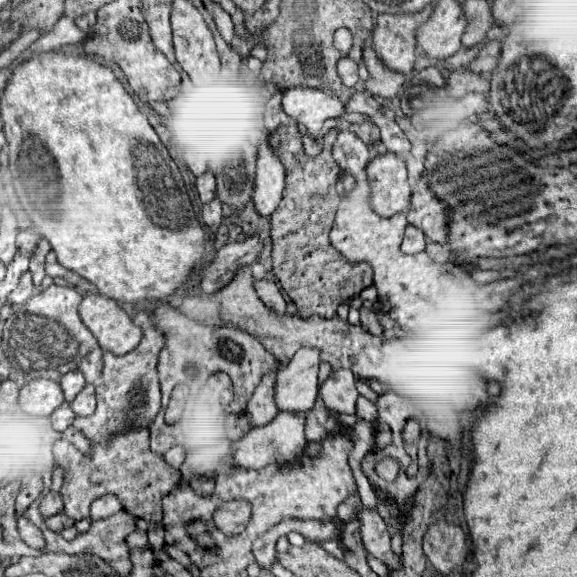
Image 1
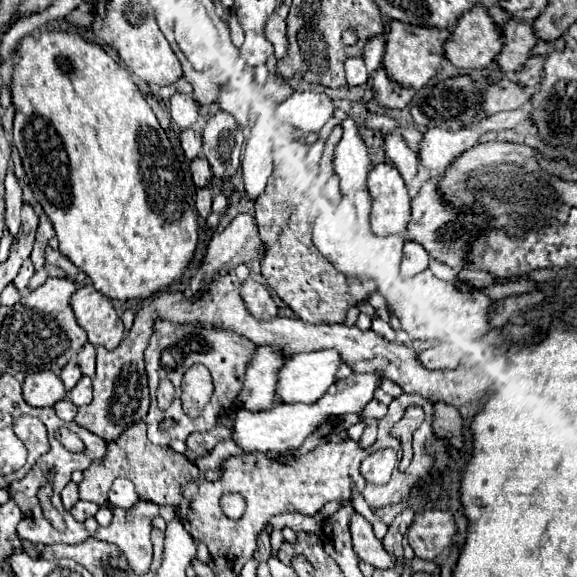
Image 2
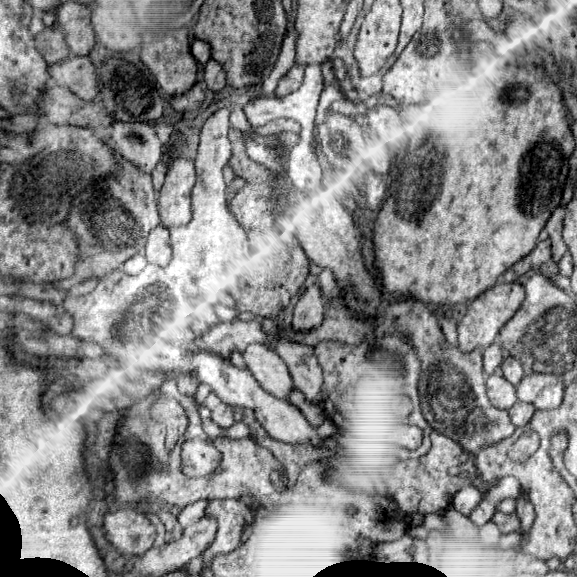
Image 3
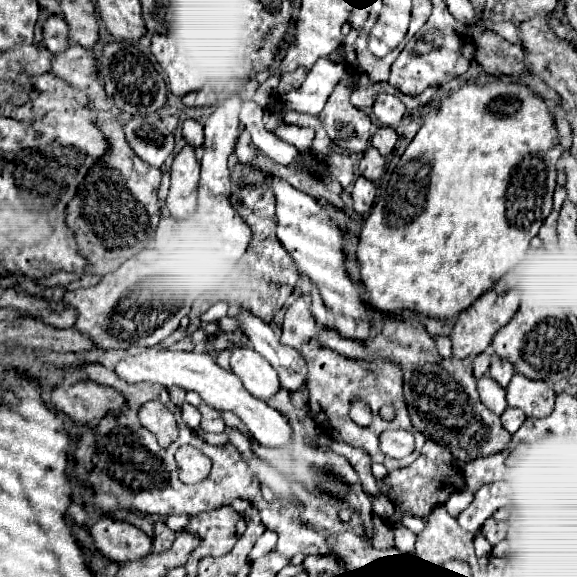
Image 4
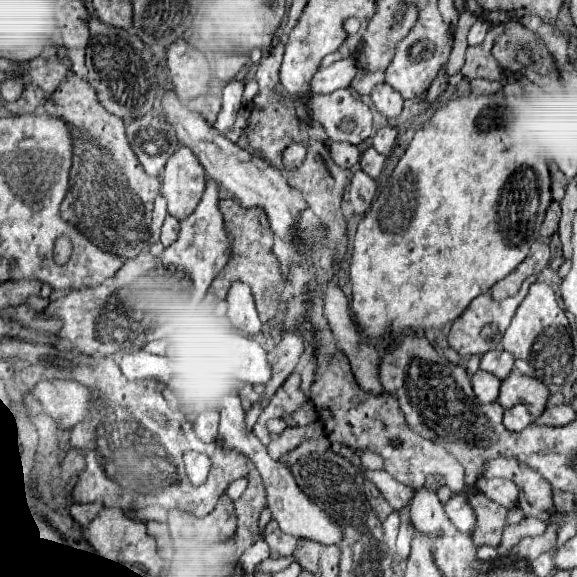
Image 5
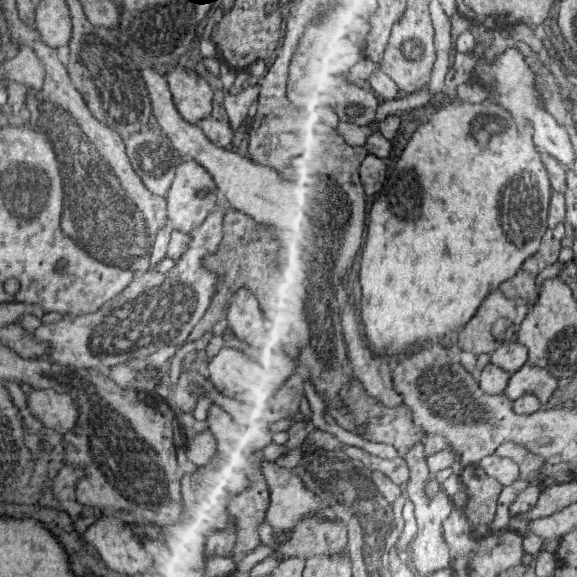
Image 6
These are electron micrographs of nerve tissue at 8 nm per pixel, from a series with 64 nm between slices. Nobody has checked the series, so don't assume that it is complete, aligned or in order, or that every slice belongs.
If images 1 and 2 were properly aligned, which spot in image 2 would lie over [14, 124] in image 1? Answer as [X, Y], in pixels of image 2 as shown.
[15, 92]

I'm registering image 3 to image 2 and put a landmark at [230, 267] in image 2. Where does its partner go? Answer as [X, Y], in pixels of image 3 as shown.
[341, 264]

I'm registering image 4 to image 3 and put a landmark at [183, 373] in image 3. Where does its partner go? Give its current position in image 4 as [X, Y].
[175, 380]

